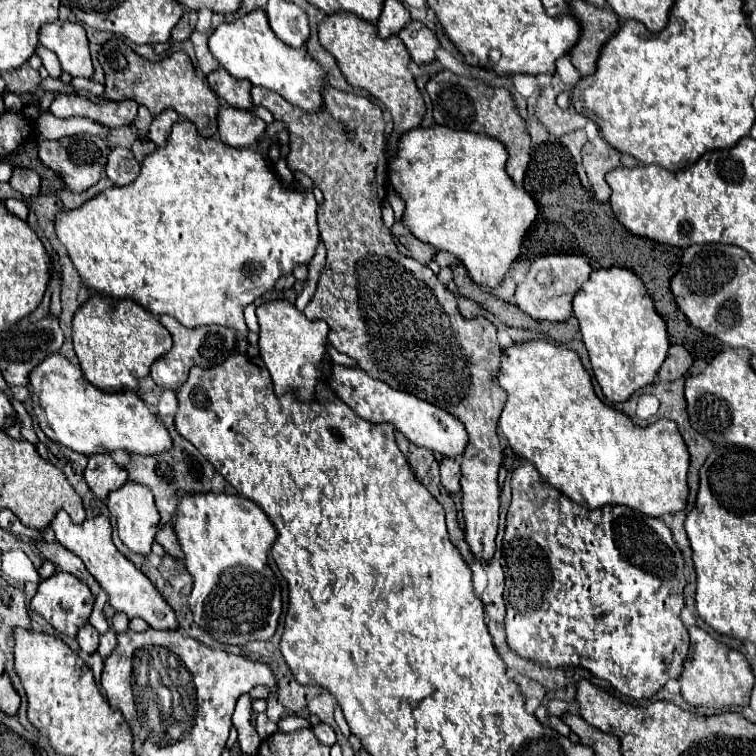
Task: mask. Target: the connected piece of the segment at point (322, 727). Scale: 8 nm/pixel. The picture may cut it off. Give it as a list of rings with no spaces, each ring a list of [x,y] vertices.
[[[320,723],[320,725],[312,727],[312,731],[314,731],[314,735],[318,737],[318,741],[320,741],[322,745],[332,747],[332,745],[336,743],[336,733],[334,733],[334,729],[332,729],[332,727],[328,727],[326,723]]]

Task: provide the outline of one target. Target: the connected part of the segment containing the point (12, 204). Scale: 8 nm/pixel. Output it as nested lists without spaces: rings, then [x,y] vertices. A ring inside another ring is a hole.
[[[10,197],[10,199],[6,199],[4,203],[6,203],[6,207],[8,207],[10,213],[14,213],[16,217],[20,217],[20,219],[26,221],[26,217],[28,217],[28,205],[26,205],[22,199]]]

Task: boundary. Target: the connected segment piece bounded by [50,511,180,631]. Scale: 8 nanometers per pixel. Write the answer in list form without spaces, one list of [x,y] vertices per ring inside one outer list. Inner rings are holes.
[[[58,511],[56,519],[52,521],[50,529],[56,533],[56,539],[72,551],[76,557],[80,557],[86,565],[86,569],[94,575],[94,579],[100,583],[100,587],[108,593],[110,605],[116,611],[126,613],[128,617],[140,617],[144,619],[152,629],[178,629],[176,613],[174,609],[166,603],[166,599],[160,595],[160,591],[152,585],[152,581],[134,567],[132,561],[128,561],[112,543],[112,525],[108,517],[94,517],[86,519],[84,523],[76,525],[70,521],[68,513]]]

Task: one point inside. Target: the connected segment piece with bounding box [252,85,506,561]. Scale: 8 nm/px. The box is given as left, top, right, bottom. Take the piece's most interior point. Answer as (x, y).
(390, 313)

